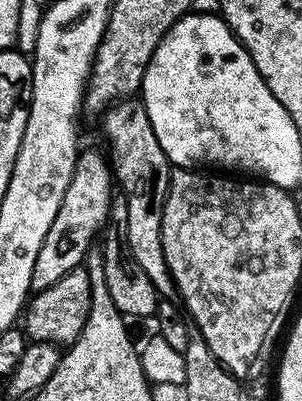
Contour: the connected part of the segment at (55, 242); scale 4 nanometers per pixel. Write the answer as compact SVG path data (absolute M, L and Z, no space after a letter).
M82 150L77 157L71 185L67 185L67 193L63 193L63 205L59 205L59 213L55 213L55 221L51 221L47 237L43 237L43 245L39 245L39 257L35 257L35 269L31 273L30 292L36 293L55 285L59 277L84 264L85 254L94 246L97 230L99 235L106 226L113 191L115 195L115 180L106 156L102 152L100 155L97 151Z

